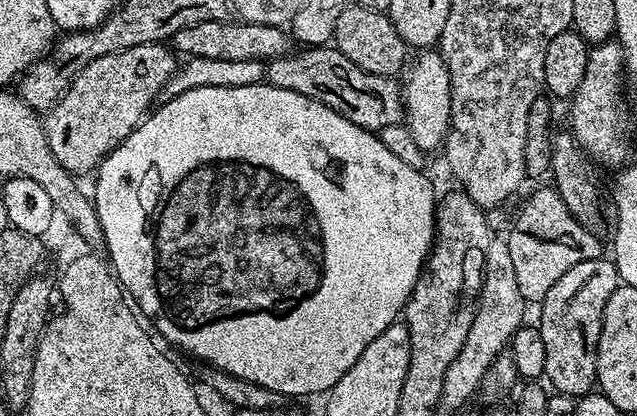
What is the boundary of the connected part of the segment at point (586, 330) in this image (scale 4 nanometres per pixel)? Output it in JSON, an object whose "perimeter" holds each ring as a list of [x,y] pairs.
{"perimeter":[[[608,257],[579,261],[579,265],[567,269],[555,285],[551,285],[547,297],[539,304],[546,367],[544,378],[556,394],[580,397],[590,394],[597,382],[597,346],[603,329],[603,309],[611,301],[611,293],[619,286],[619,267]]]}

